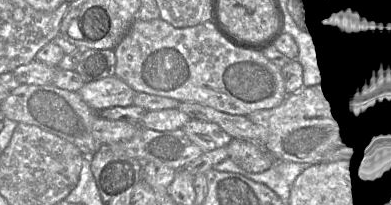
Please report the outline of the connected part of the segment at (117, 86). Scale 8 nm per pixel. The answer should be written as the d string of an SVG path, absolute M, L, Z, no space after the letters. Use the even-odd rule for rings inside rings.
M114 75L85 83L78 93L90 107L96 111L101 111L116 106L133 105L137 92Z

